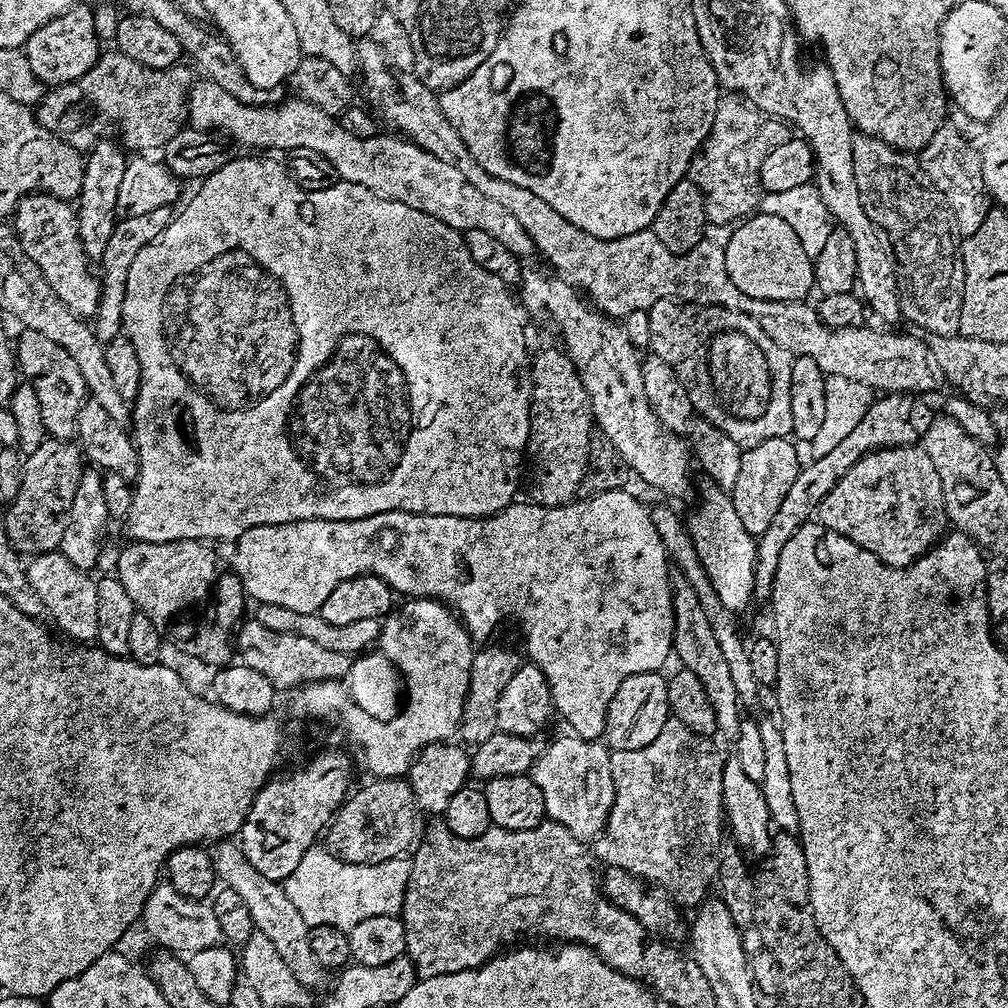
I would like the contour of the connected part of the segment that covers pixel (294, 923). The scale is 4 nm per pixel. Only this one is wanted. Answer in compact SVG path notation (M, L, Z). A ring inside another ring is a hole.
M225 838L215 841L210 851L217 881L223 887L235 890L246 901L246 907L250 909L250 918L254 918L256 931L270 938L280 957L285 960L286 966L294 970L294 978L298 978L298 982L302 982L305 988L316 990L316 987L323 982L326 972L314 958L314 950L310 950L308 924L302 922L302 914L298 914L294 902L290 902L283 883L258 874L258 870L254 870L254 866L246 862L246 854L235 839Z

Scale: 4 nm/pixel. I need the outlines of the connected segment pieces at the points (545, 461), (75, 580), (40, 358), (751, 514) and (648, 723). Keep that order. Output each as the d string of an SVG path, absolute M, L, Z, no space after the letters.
M563 347L544 348L530 360L532 401L526 464L532 467L536 483L535 503L555 506L569 503L577 495L584 472L589 471L588 455L594 435L592 403L582 378Z
M58 550L41 551L27 561L26 567L30 586L44 603L44 611L56 619L56 624L69 636L72 642L92 642L98 634L98 594L96 580L85 569L74 566Z
M24 328L21 333L18 364L23 375L37 392L43 425L52 434L71 433L76 423L76 416L89 395L79 364L71 351L62 344L54 342L54 338L46 338L46 334L34 328Z
M775 436L743 449L741 469L730 495L734 508L738 510L738 518L742 518L742 526L746 526L751 536L758 538L768 529L770 522L774 522L774 514L778 514L778 506L782 506L786 490L790 490L790 486L794 486L794 478L798 478L802 459L795 446L788 436Z
M663 671L630 674L618 686L614 698L610 698L610 706L606 710L603 739L612 752L618 750L642 750L642 746L650 746L658 734L667 726L670 719L668 707L668 680Z

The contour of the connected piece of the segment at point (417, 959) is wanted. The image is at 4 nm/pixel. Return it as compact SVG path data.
M432 818L425 823L420 845L415 852L411 853L410 863L412 869L410 870L410 878L406 882L404 901L399 917L403 920L406 930L406 955L412 960L413 966L416 967L416 975L421 980L438 978L442 974L458 974L462 970L470 970L471 968L480 968L505 946L515 945L519 941L516 940L519 936L541 936L544 939L541 941L544 942L582 944L585 948L593 948L607 964L622 974L636 978L643 973L644 946L646 943L644 927L629 912L614 906L604 897L601 885L598 883L598 872L592 869L593 857L590 855L585 841L579 840L574 834L570 834L570 830L566 830L566 826L555 824L553 820L545 818L542 823L530 830L506 830L493 826L487 828L482 834L478 834L478 838L458 838L458 834L454 834L444 825L443 819Z

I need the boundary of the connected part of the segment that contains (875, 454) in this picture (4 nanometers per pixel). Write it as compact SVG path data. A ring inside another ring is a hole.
M885 446L865 453L842 474L818 509L819 523L870 550L891 568L904 568L929 552L950 524L934 462L923 447L904 447Z

